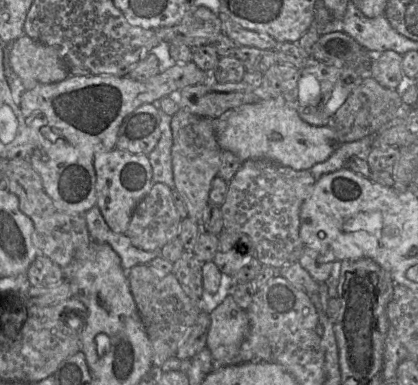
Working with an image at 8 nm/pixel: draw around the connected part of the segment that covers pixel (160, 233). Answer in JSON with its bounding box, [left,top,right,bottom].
[126,183,181,250]

